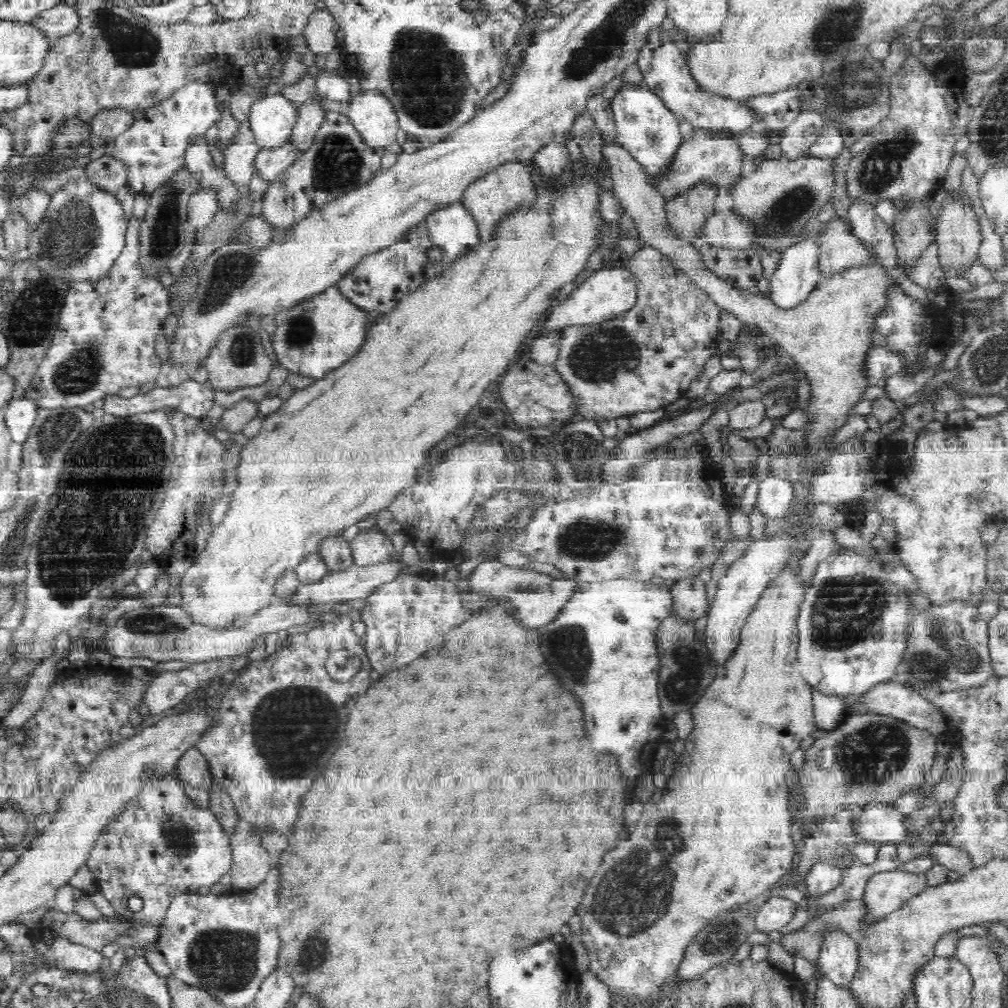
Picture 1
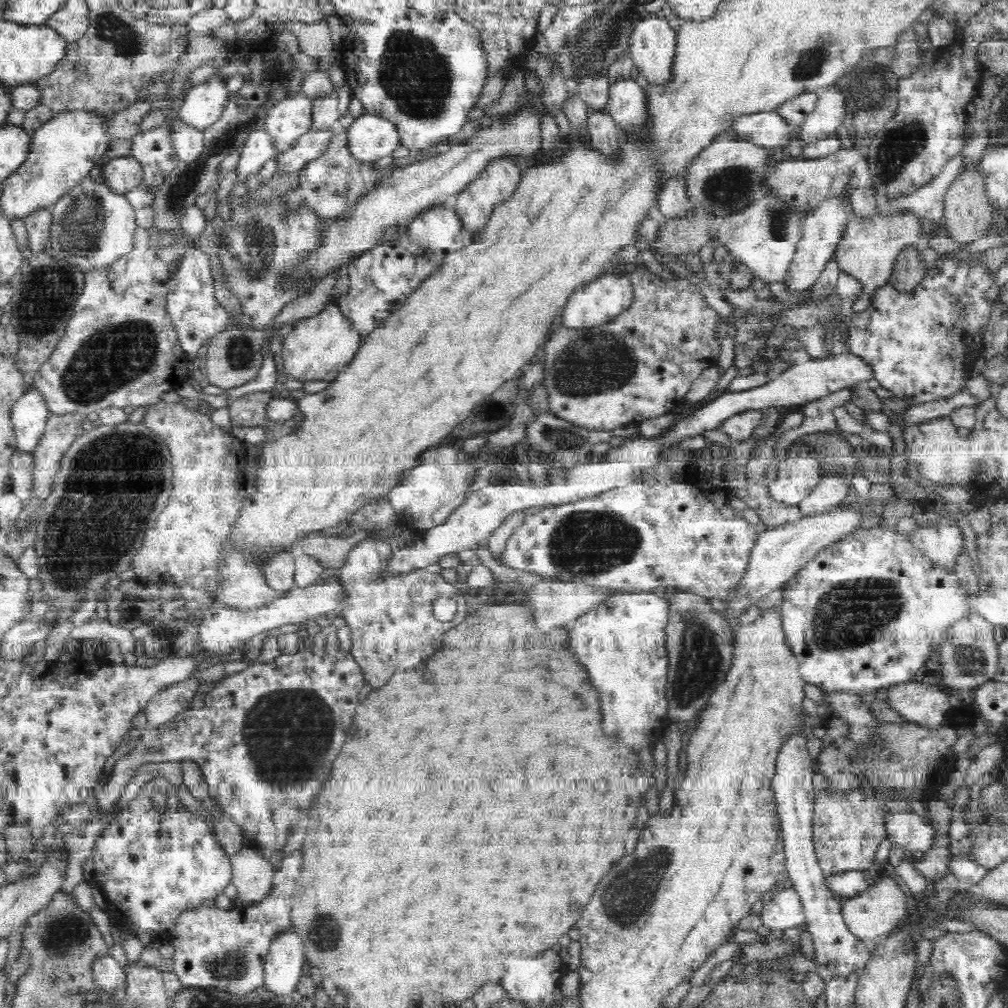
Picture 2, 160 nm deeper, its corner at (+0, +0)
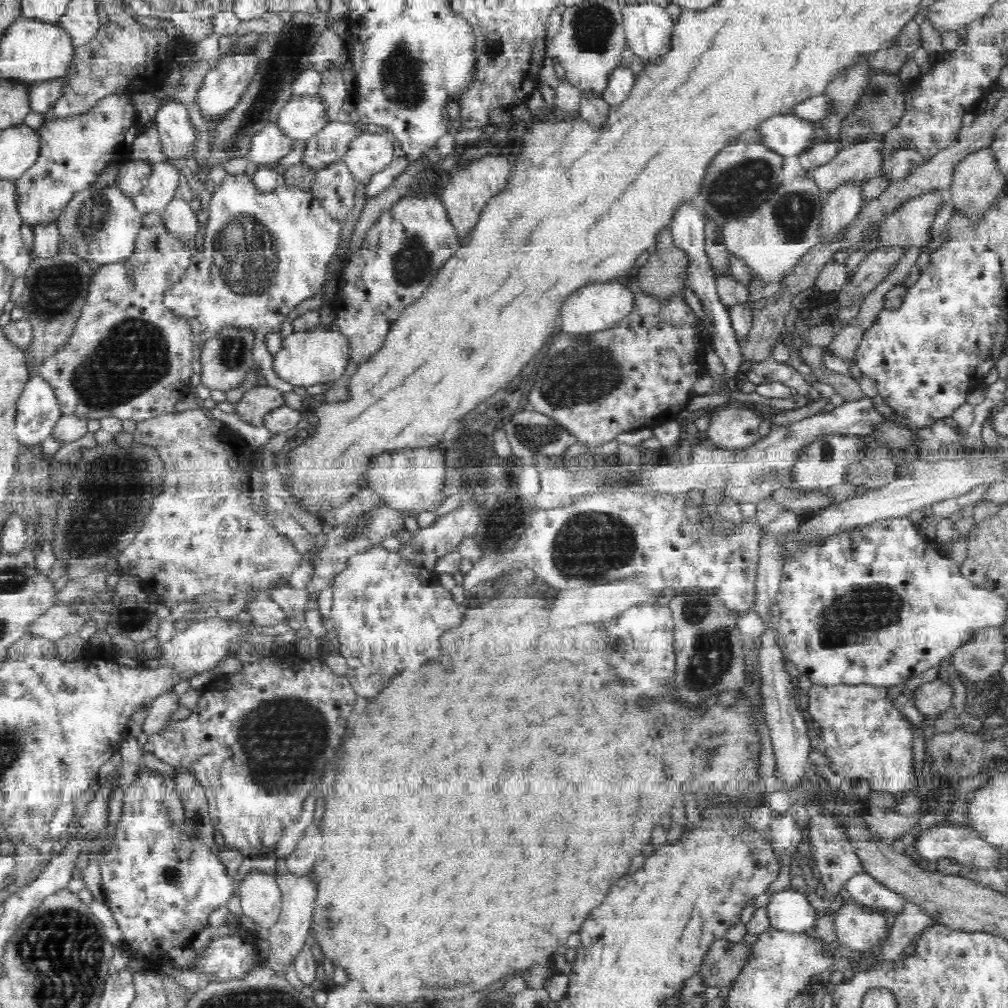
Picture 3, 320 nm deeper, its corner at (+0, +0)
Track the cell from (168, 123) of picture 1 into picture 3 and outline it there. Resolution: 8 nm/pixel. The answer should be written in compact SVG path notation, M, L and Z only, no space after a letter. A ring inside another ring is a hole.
M237 50L231 56L223 56L220 60L215 62L209 71L204 76L200 88L196 93L196 102L198 102L198 110L200 116L207 122L214 119L224 117L231 108L236 106L236 102L242 96L244 86L250 82L252 74L254 74L254 66L256 66L256 57L252 53L242 54Z

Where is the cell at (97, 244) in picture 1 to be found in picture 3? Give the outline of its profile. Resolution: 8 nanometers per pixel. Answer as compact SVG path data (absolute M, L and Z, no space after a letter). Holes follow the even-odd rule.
M93 185L88 187L77 191L55 220L61 245L67 245L78 258L93 267L118 263L134 252L136 236L141 229L141 214L137 212L132 196L124 195L117 186L102 188L102 190L95 190Z

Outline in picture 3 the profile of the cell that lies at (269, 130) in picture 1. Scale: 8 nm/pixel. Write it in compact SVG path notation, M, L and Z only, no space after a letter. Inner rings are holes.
M294 96L280 108L275 126L284 134L284 137L291 141L291 145L294 145L298 140L308 141L316 132L320 131L326 123L324 107L322 107L322 103L320 103L320 99L318 99L317 96Z

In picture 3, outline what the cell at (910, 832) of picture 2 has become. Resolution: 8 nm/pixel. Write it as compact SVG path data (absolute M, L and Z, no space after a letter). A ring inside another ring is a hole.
M936 823L922 830L913 845L928 862L948 856L962 866L992 867L992 860L996 858L996 847L979 837L976 831L950 823Z

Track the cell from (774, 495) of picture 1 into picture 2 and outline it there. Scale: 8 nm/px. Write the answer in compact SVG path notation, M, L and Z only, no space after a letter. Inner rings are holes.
M792 444L787 453L787 458L779 464L776 479L773 482L766 484L770 499L776 503L785 505L798 505L801 500L804 500L810 492L810 488L816 486L816 482L820 480L823 474L823 469L814 457L809 453L807 448L798 447Z

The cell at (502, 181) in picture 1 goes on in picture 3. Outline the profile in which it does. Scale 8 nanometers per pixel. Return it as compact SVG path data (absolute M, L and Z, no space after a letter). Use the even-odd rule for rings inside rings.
M500 155L484 156L468 165L466 169L456 173L447 182L438 199L446 207L451 223L456 227L462 244L480 220L480 215L483 214L484 208L488 206L488 202L491 202L492 198L500 196L506 190L513 168L512 162Z

